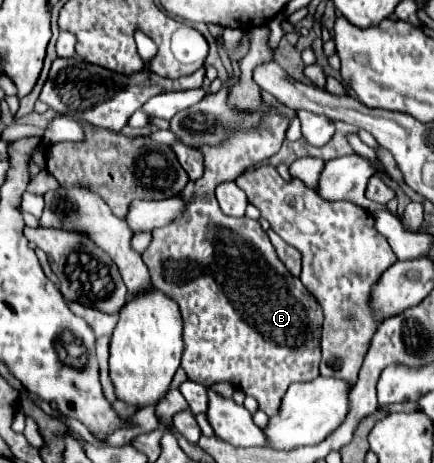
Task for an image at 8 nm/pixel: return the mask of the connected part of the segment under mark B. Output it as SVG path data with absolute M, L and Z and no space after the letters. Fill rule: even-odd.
M255 27L249 33L249 53L239 61L239 81L229 89L229 105L239 113L257 113L263 109L263 121L257 127L237 129L221 145L197 147L205 157L205 173L197 181L189 181L179 193L185 199L185 211L179 219L173 219L161 229L153 229L151 245L143 253L143 261L149 267L151 283L155 289L165 293L179 305L183 317L183 357L181 367L187 371L187 377L203 385L213 385L217 381L229 381L235 389L245 395L253 395L259 401L259 409L267 415L275 415L285 395L287 387L295 381L313 381L319 377L319 333L323 323L323 313L313 295L303 287L299 277L293 277L281 259L275 253L267 233L261 229L259 221L253 219L235 219L221 213L217 199L213 195L215 187L225 181L235 181L251 165L261 163L263 159L275 155L285 139L289 119L277 109L271 109L263 103L261 87L253 81L253 69L261 63L273 61L275 51L269 47L269 27Z

